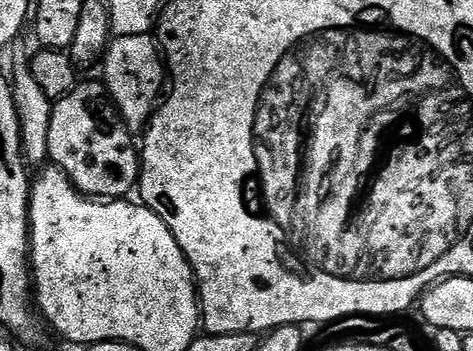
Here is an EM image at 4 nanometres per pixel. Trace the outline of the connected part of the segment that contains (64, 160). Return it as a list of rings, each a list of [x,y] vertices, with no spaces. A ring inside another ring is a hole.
[[[84,81],[77,82],[76,86],[72,90],[65,93],[61,99],[55,100],[51,104],[52,116],[48,119],[48,155],[53,164],[59,167],[62,173],[66,173],[68,180],[72,182],[72,186],[80,192],[81,195],[87,195],[97,201],[120,201],[125,197],[133,194],[134,188],[140,181],[140,151],[138,150],[138,143],[134,140],[133,132],[128,130],[128,126],[124,124],[124,119],[120,116],[120,111],[116,108],[116,104],[113,103],[111,97],[108,95],[108,88],[104,86],[103,82],[96,81],[96,83],[84,83]]]

